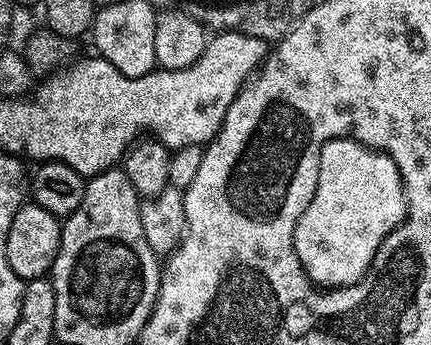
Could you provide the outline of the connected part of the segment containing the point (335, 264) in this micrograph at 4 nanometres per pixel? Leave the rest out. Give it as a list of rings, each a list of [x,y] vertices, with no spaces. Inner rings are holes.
[[[331,139],[322,146],[318,161],[317,189],[294,227],[294,249],[303,271],[315,286],[323,289],[348,287],[367,271],[385,237],[403,223],[407,199],[396,163],[355,139]]]

